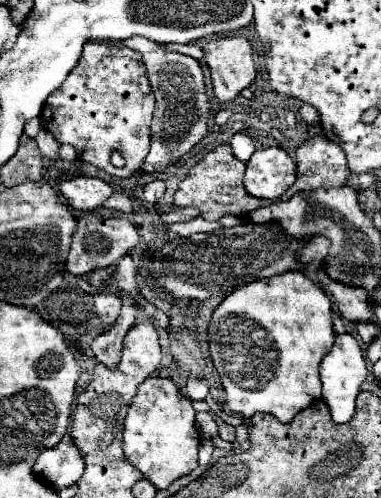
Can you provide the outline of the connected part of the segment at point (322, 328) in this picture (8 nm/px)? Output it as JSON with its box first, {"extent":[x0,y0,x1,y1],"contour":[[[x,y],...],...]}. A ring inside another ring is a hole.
{"extent":[207,271,333,423],"contour":[[[287,271],[235,289],[213,311],[207,337],[227,407],[243,417],[265,411],[281,423],[289,423],[293,415],[321,397],[319,363],[333,339],[331,301],[301,271]]]}

